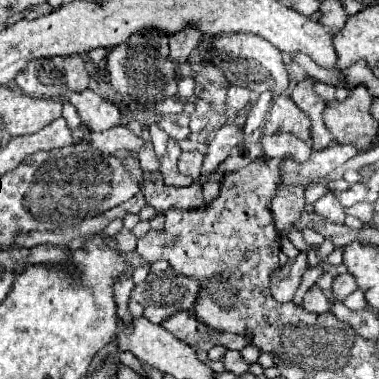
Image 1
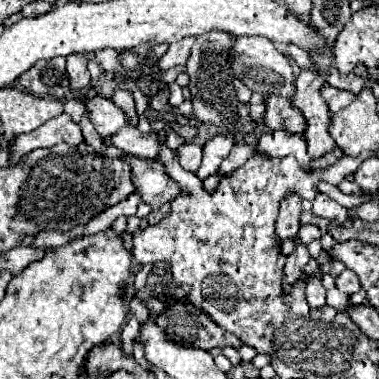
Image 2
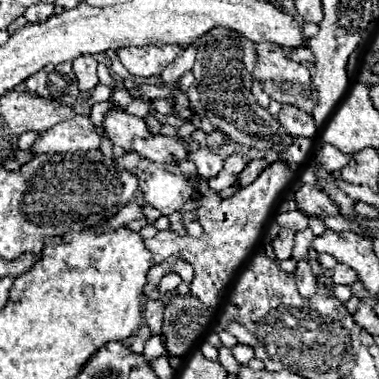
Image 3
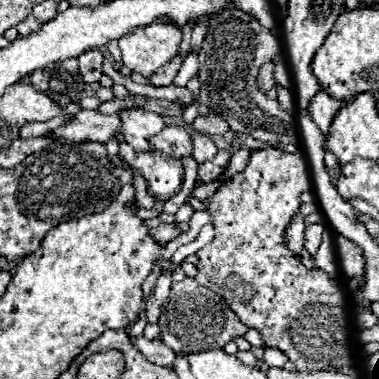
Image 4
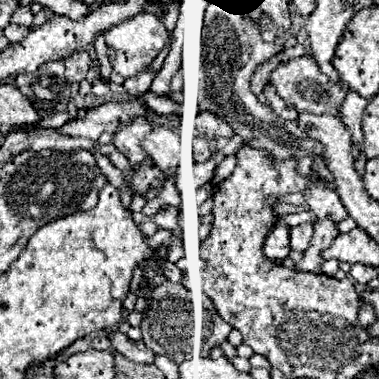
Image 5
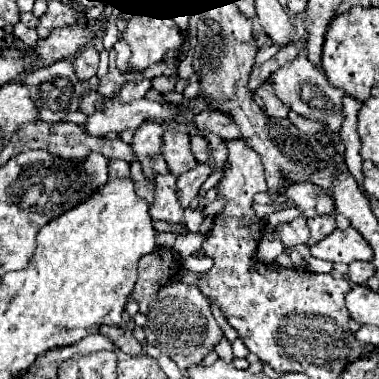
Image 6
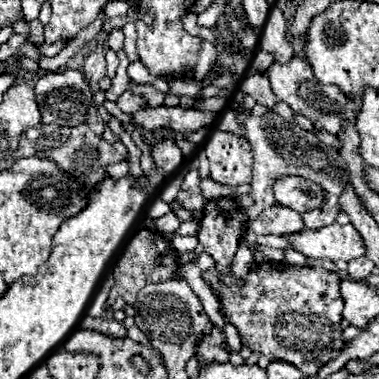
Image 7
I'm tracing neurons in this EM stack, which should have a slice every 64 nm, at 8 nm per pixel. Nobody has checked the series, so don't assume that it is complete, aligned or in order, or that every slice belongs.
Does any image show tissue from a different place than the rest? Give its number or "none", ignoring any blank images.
none

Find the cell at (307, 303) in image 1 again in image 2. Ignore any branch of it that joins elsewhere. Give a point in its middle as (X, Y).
(315, 293)

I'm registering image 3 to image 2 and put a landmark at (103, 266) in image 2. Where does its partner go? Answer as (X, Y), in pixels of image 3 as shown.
(113, 271)

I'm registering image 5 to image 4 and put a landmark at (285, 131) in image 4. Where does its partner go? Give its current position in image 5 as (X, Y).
(275, 135)

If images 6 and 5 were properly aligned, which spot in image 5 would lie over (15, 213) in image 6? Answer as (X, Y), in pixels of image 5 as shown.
(10, 213)

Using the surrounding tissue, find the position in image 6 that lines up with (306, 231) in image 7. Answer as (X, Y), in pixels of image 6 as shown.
(312, 235)

